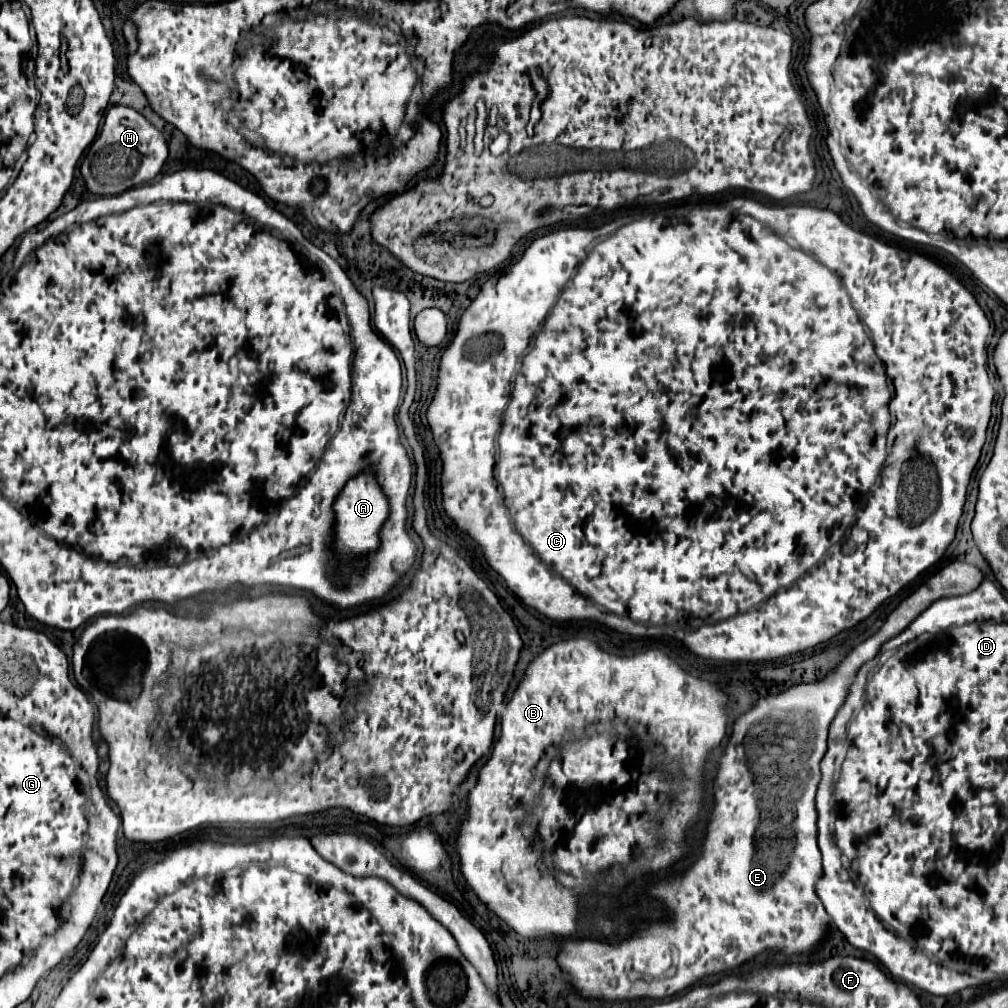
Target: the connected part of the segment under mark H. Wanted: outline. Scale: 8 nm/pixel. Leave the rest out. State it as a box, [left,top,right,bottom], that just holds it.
[80,105,168,195]

